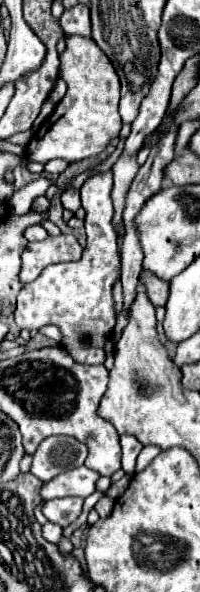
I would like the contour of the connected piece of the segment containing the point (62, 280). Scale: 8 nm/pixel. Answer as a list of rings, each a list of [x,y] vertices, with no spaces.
[[[101,172],[87,178],[81,186],[81,204],[87,212],[85,232],[87,246],[83,258],[77,262],[61,262],[45,268],[31,284],[23,286],[17,296],[17,326],[20,329],[40,329],[49,324],[59,326],[63,334],[63,348],[85,364],[105,362],[105,340],[115,326],[115,310],[111,288],[119,272],[117,256],[117,234],[111,226],[113,204],[111,204],[113,172]]]

